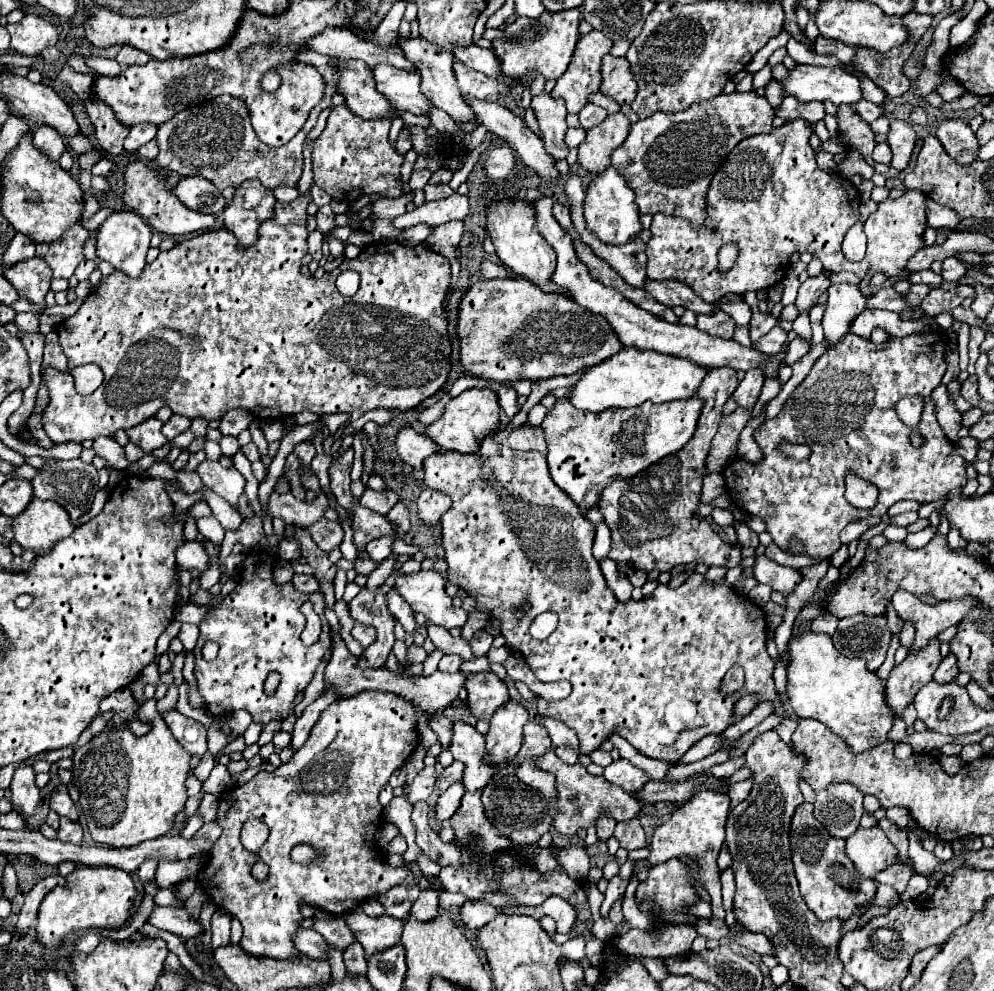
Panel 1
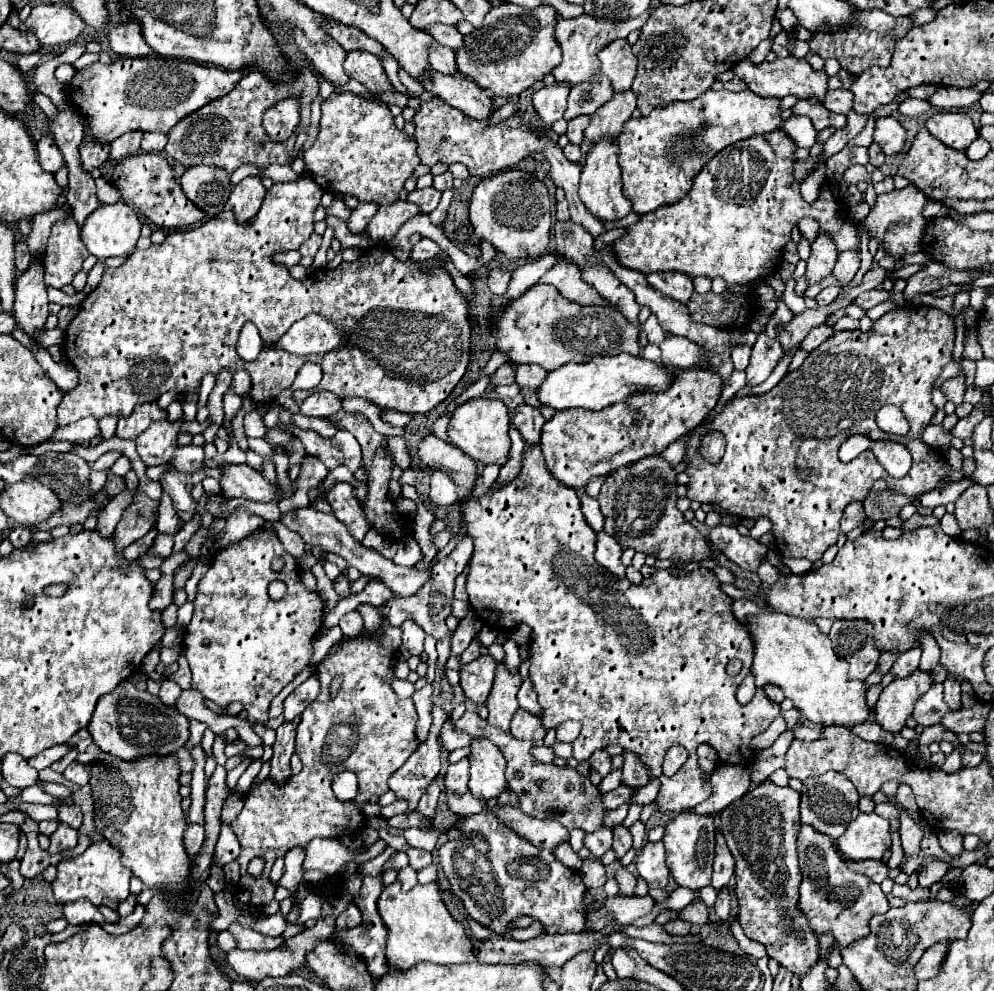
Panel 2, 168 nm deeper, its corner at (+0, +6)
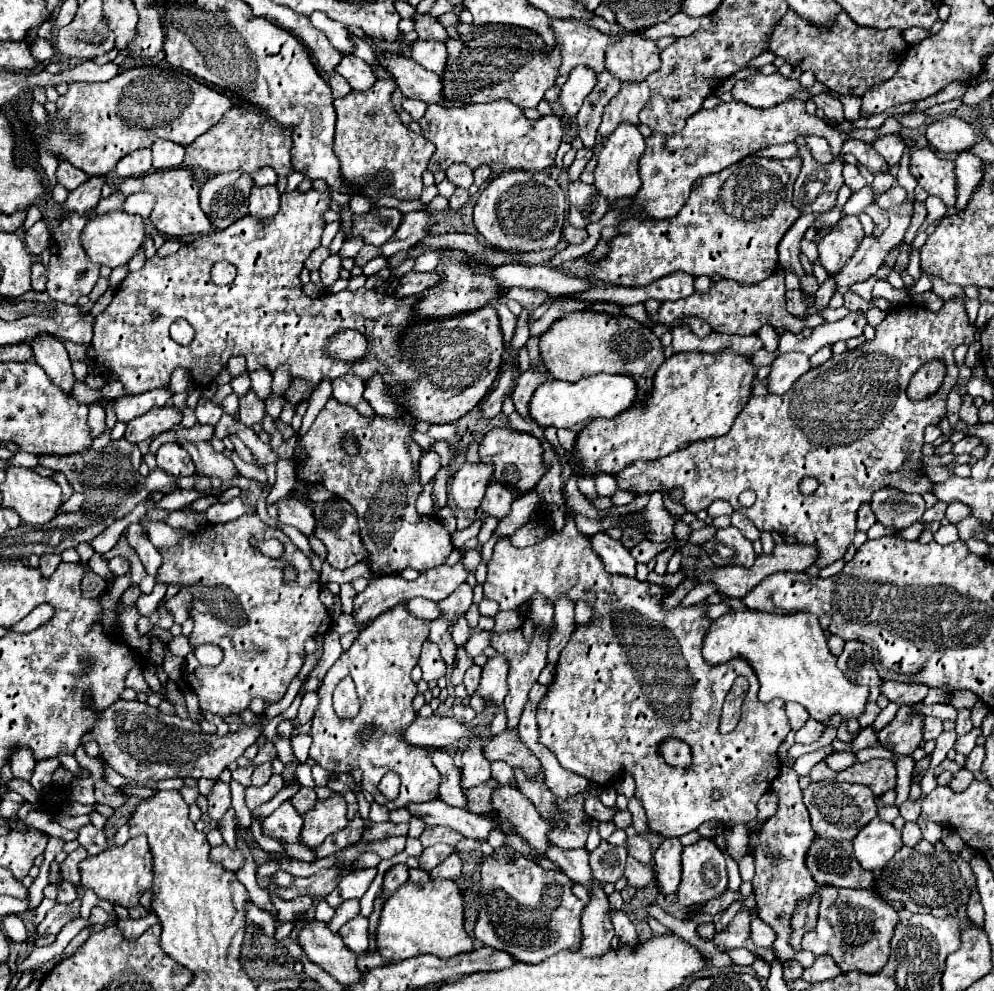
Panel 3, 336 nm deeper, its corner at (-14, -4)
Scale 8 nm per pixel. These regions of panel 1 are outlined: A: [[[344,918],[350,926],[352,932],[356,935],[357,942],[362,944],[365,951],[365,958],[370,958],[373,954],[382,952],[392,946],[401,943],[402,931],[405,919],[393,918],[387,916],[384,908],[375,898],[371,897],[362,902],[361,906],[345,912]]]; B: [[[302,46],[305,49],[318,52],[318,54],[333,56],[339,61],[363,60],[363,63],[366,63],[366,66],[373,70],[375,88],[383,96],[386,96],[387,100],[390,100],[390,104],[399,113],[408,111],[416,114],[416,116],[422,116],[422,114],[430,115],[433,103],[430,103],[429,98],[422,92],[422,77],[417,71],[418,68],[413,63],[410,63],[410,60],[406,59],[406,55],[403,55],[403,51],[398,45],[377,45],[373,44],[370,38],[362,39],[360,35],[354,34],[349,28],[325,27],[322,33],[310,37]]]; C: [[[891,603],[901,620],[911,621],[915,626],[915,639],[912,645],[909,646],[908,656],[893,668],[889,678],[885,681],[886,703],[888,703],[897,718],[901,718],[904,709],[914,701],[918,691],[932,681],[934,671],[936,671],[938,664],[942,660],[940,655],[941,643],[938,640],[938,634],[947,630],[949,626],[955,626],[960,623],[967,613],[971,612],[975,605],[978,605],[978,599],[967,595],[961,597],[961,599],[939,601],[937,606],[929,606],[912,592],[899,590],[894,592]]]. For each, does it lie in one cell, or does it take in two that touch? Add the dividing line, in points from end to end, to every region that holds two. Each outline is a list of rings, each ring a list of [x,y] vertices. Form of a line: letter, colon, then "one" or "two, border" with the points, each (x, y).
A: two, border (361, 906), (368, 915), (375, 916), (385, 913)
B: two, border (373, 70), (380, 63), (388, 63), (402, 69), (417, 71)
C: two, border (936, 637), (934, 636), (920, 649), (910, 651)

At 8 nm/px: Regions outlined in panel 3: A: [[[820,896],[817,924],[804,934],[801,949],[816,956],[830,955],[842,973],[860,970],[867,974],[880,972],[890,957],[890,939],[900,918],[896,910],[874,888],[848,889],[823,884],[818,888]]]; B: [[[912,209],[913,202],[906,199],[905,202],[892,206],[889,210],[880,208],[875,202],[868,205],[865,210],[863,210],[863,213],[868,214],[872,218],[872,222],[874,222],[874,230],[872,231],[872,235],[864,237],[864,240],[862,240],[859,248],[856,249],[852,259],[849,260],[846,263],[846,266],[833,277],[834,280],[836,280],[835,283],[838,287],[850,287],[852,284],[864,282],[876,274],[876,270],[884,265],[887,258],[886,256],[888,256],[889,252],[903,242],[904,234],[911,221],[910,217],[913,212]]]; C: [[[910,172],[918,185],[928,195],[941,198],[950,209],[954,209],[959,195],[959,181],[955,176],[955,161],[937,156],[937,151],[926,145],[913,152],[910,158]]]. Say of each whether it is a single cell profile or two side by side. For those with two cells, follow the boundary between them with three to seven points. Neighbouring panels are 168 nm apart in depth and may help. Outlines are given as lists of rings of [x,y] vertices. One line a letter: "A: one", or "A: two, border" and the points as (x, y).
A: one
B: two, border (887, 210), (889, 216), (888, 225), (880, 235), (872, 235)
C: one

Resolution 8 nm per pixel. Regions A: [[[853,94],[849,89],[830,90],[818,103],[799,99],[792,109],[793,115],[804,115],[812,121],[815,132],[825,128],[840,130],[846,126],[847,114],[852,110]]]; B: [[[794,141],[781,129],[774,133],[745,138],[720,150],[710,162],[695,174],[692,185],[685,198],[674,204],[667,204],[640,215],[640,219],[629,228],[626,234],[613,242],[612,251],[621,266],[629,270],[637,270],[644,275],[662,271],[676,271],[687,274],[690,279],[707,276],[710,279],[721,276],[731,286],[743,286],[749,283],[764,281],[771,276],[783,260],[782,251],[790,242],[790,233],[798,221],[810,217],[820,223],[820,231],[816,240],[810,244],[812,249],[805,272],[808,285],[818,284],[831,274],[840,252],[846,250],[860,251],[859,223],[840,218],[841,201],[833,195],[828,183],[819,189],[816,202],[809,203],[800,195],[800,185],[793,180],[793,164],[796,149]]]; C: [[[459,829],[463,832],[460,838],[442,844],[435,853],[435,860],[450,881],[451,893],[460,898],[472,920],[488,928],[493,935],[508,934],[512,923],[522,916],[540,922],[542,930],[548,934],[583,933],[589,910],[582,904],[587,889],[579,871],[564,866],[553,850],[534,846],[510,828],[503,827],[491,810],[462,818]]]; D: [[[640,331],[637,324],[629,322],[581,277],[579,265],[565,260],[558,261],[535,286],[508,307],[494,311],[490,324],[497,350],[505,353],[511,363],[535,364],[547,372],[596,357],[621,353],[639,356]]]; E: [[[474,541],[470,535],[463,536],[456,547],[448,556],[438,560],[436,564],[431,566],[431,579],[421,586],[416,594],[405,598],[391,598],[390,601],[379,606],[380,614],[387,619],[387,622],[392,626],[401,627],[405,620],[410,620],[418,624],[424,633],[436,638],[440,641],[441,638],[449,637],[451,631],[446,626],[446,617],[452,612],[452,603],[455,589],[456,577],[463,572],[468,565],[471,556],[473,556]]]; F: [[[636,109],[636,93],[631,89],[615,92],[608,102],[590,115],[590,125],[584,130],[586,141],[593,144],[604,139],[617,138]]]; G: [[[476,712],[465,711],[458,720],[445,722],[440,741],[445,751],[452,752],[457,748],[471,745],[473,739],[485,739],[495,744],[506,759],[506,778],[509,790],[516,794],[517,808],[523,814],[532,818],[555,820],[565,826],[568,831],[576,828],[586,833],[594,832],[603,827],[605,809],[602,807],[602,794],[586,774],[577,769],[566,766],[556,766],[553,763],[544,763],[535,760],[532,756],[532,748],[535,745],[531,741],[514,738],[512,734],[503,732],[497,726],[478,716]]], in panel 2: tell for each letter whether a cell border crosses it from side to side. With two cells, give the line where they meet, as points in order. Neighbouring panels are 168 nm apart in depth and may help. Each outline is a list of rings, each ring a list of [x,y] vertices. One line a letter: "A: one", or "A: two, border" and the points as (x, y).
A: two, border (820, 102), (830, 111), (845, 115)
B: two, border (819, 233), (826, 232), (829, 235), (838, 253)
C: one
D: two, border (538, 283), (552, 285), (564, 297), (579, 304), (610, 305)
E: one
F: one
G: two, border (451, 720), (451, 726), (454, 729), (464, 731), (472, 739)

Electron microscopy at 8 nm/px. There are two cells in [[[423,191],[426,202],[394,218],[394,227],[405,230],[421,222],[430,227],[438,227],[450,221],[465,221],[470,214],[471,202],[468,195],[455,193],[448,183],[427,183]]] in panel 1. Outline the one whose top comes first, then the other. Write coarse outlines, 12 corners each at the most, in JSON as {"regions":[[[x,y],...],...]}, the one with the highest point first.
{"regions":[[[429,184],[423,188],[426,201],[455,194],[450,184]],[[468,195],[426,201],[394,218],[405,230],[421,222],[438,227],[465,221]]]}

